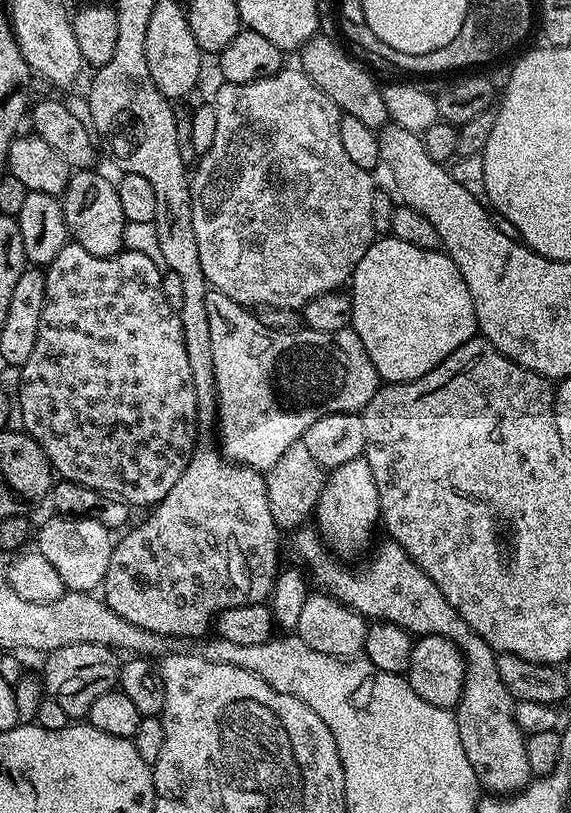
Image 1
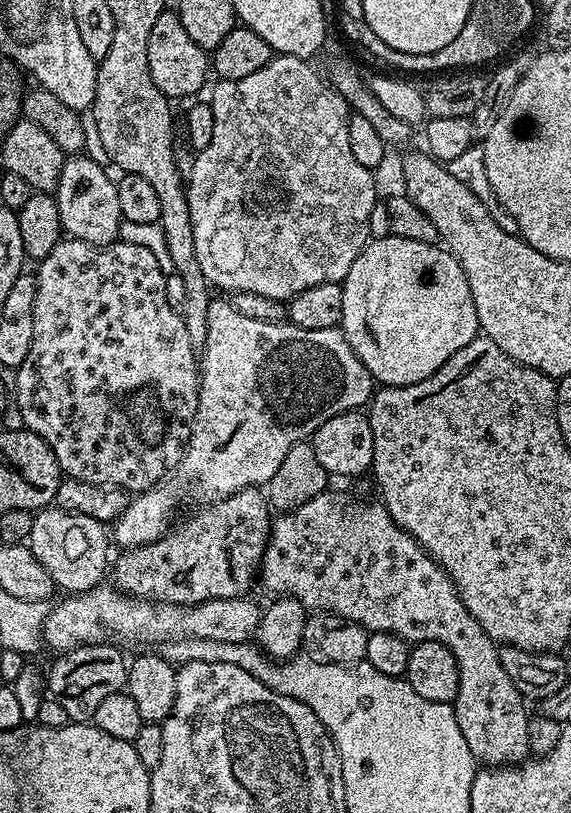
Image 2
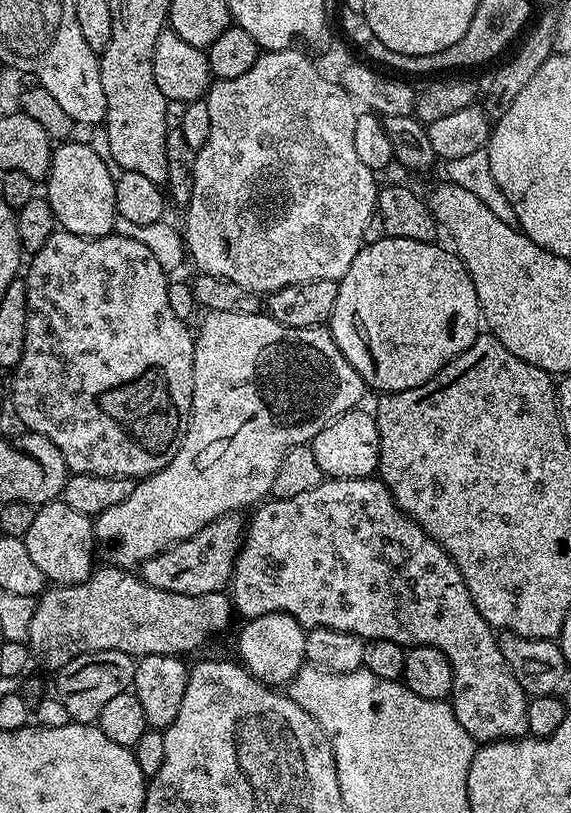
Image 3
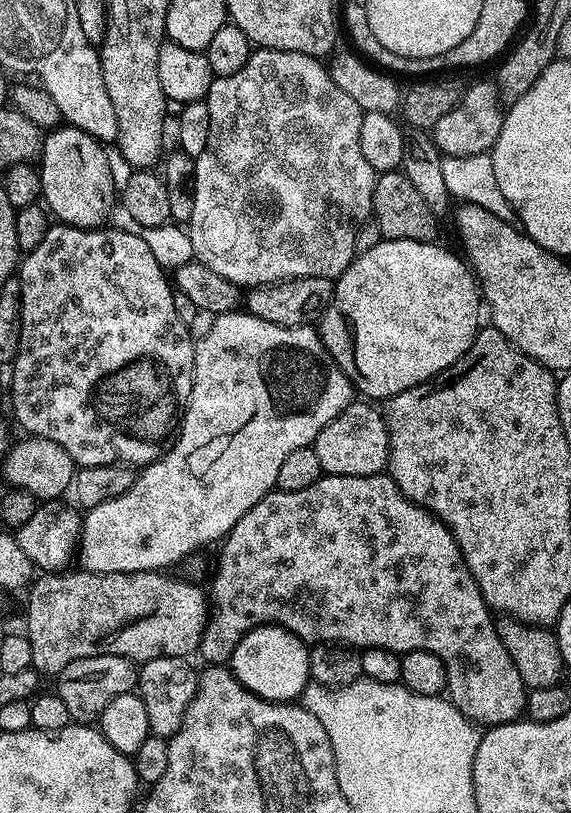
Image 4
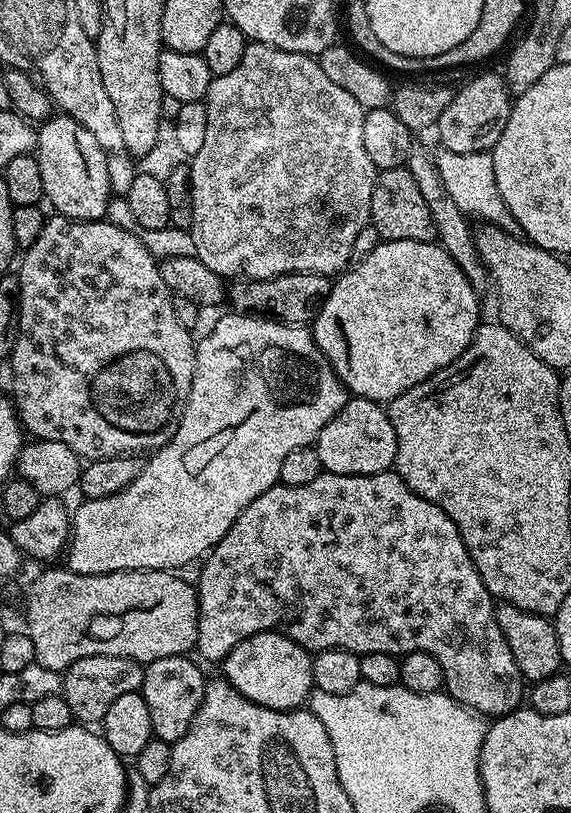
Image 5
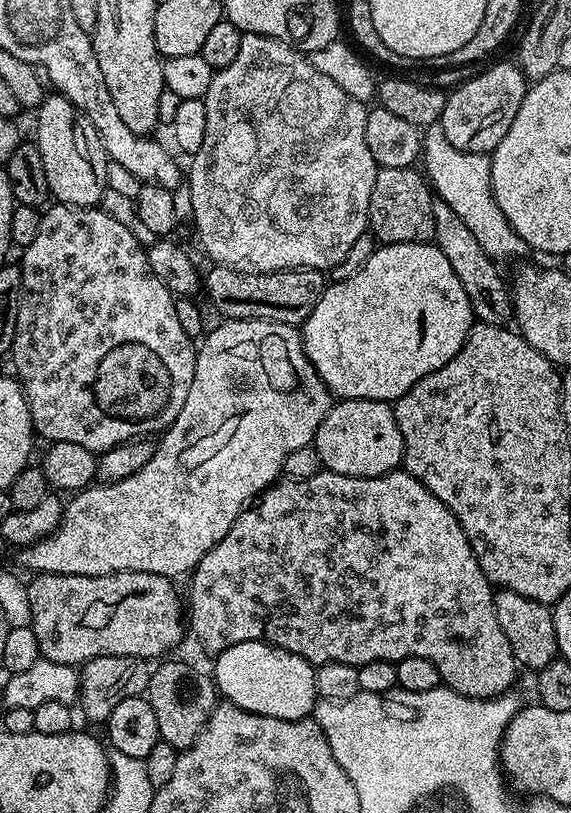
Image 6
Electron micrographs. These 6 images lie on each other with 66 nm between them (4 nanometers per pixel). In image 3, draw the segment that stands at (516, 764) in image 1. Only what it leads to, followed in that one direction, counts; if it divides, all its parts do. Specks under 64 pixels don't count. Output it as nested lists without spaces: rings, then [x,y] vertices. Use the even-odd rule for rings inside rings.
[[[326,478],[318,486],[314,486],[310,490],[302,490],[302,494],[294,494],[294,498],[265,499],[252,514],[252,521],[249,519],[246,524],[244,539],[240,546],[240,552],[236,556],[236,565],[232,567],[230,581],[230,599],[233,609],[239,615],[241,612],[245,621],[271,612],[289,612],[305,630],[333,628],[361,636],[365,642],[389,640],[408,648],[434,646],[438,650],[442,650],[450,662],[450,670],[454,674],[450,703],[458,722],[462,722],[462,730],[466,730],[466,734],[470,734],[473,741],[515,740],[528,732],[526,710],[530,697],[527,692],[522,690],[522,686],[518,686],[518,678],[514,678],[514,670],[510,670],[506,658],[502,658],[502,650],[498,650],[498,642],[496,641],[497,633],[486,622],[486,618],[482,618],[482,614],[478,614],[478,606],[474,606],[474,598],[470,598],[470,590],[462,578],[462,570],[458,570],[458,566],[452,561],[450,554],[446,554],[444,547],[425,528],[418,526],[418,522],[414,522],[408,513],[403,512],[396,505],[383,480],[379,478],[367,480]]]

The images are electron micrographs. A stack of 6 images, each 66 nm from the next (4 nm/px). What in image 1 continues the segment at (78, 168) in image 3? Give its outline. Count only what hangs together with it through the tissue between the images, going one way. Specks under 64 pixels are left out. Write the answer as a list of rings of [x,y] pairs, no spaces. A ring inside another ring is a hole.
[[[76,170],[62,197],[68,235],[82,250],[90,250],[95,256],[116,256],[124,248],[125,219],[118,203],[116,185],[110,179],[99,176],[96,170]]]

